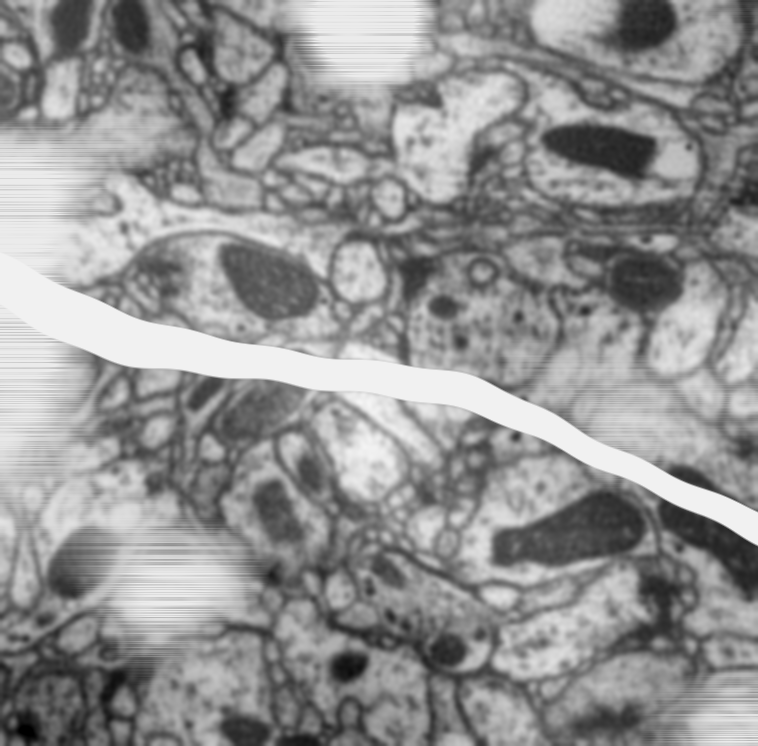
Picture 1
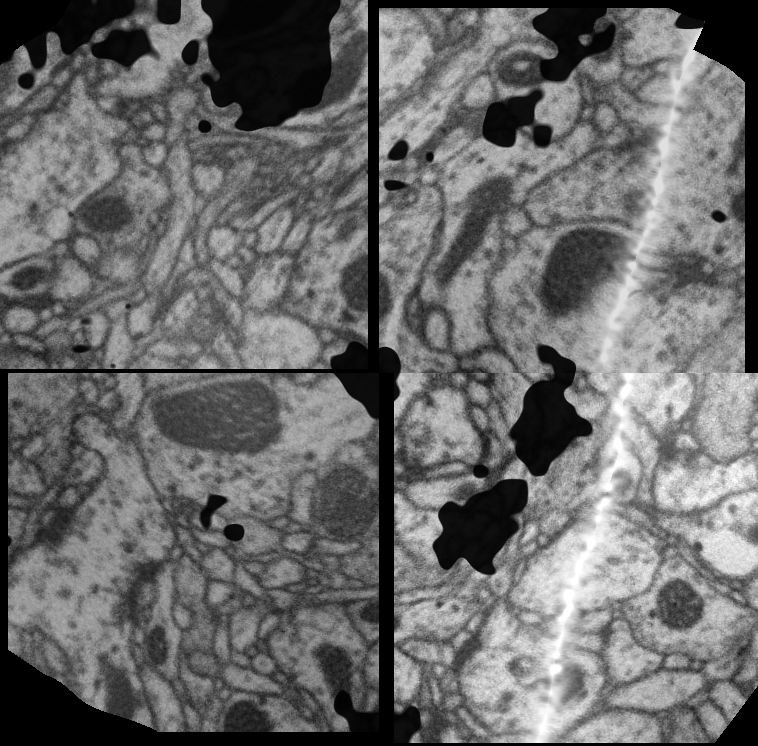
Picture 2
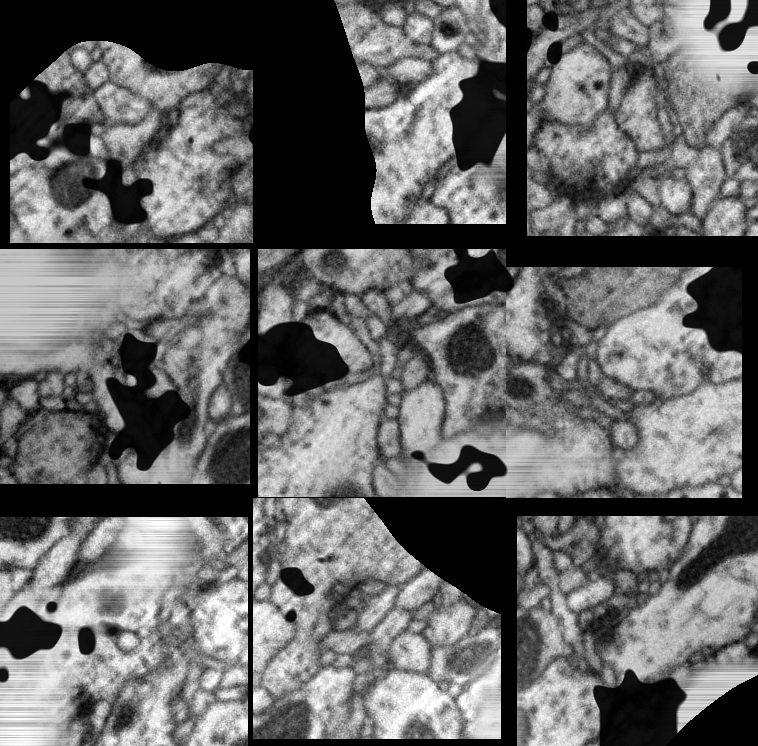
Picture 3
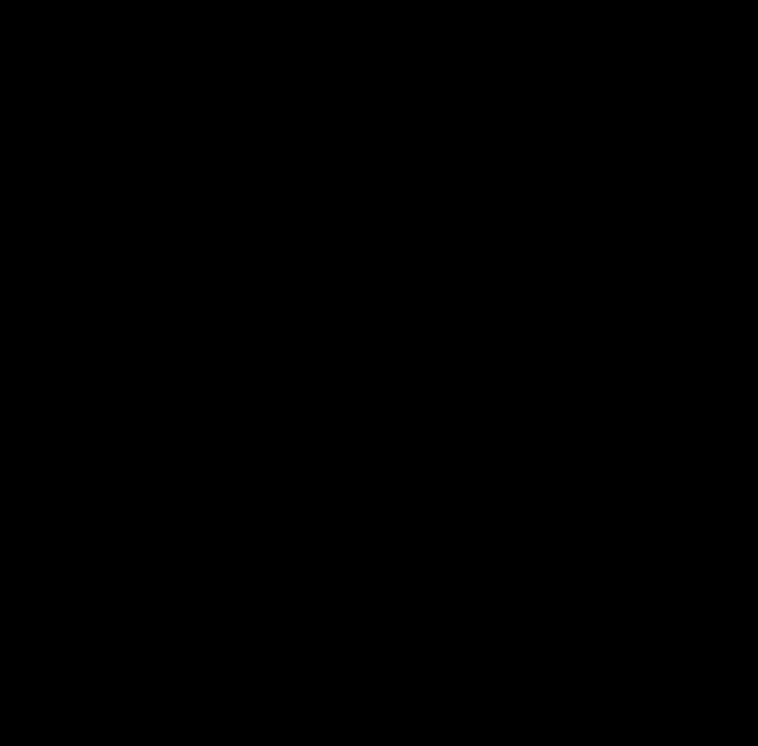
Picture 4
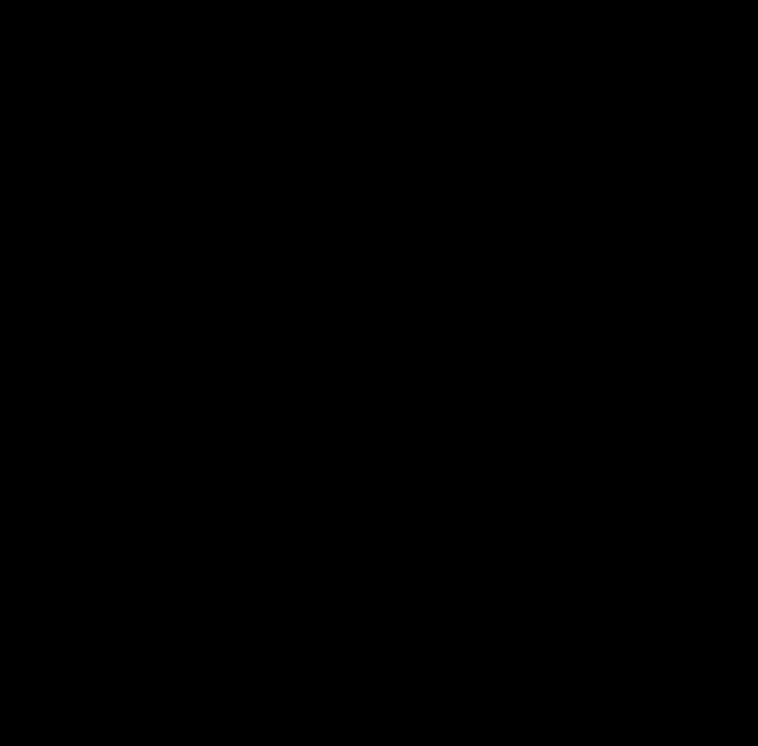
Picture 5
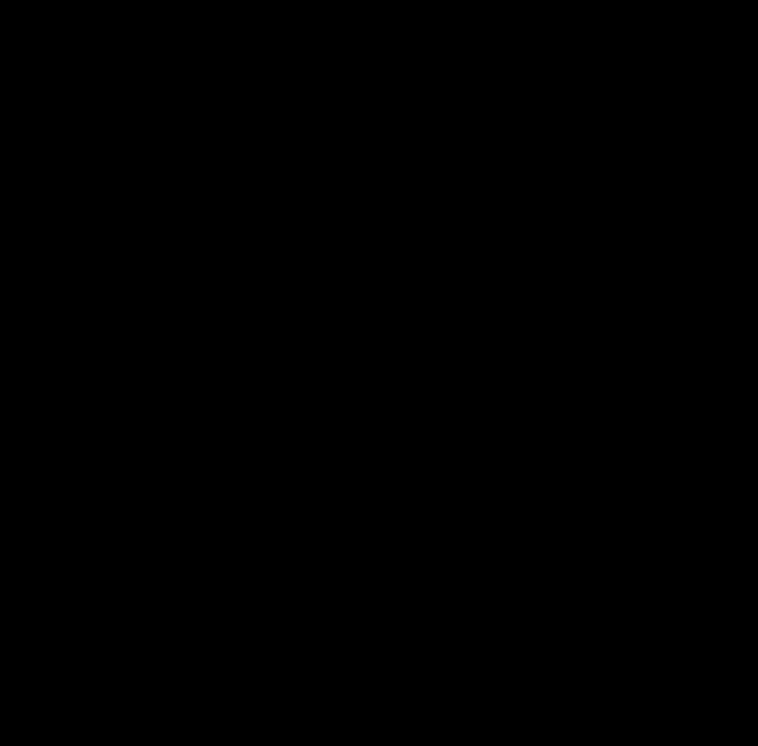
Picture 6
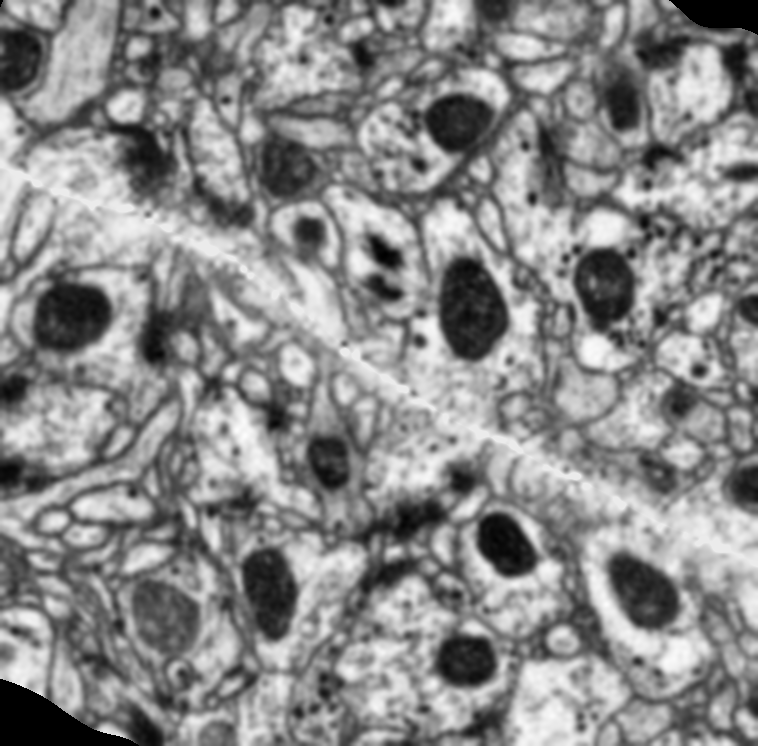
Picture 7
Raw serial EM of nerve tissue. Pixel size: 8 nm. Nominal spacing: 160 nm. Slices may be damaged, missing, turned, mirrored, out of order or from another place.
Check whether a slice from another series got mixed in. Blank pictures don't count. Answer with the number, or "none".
7

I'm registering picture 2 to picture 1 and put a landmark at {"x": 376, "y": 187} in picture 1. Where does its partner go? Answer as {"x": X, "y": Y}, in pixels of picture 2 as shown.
{"x": 216, "y": 263}

